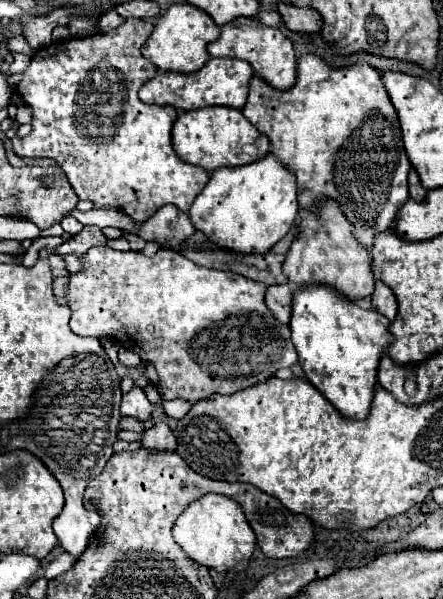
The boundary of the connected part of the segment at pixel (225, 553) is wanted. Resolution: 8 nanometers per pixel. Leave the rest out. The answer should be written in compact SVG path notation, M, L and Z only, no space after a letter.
M215 492L203 494L183 510L173 526L173 538L189 558L207 568L215 568L217 572L243 570L255 548L255 534L247 524L239 502Z

